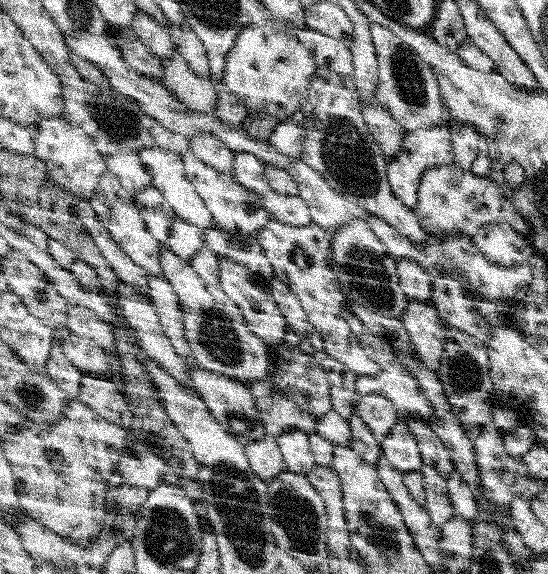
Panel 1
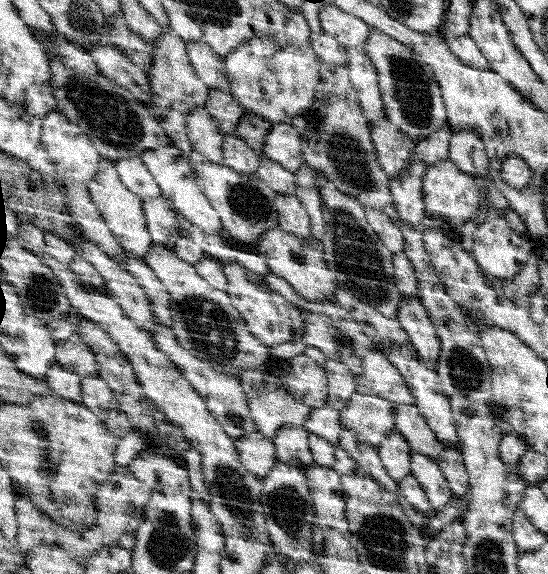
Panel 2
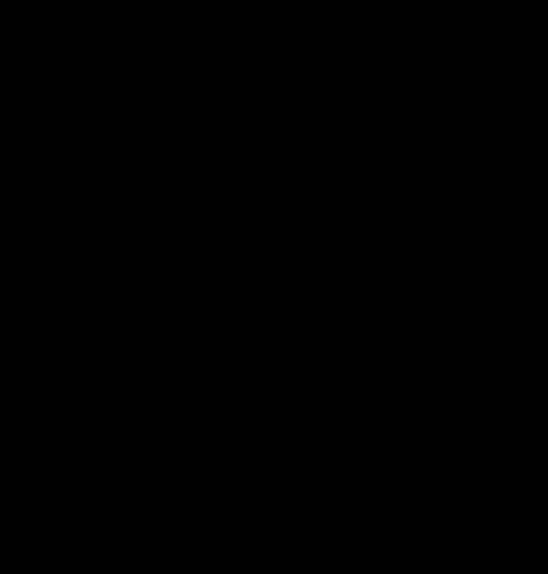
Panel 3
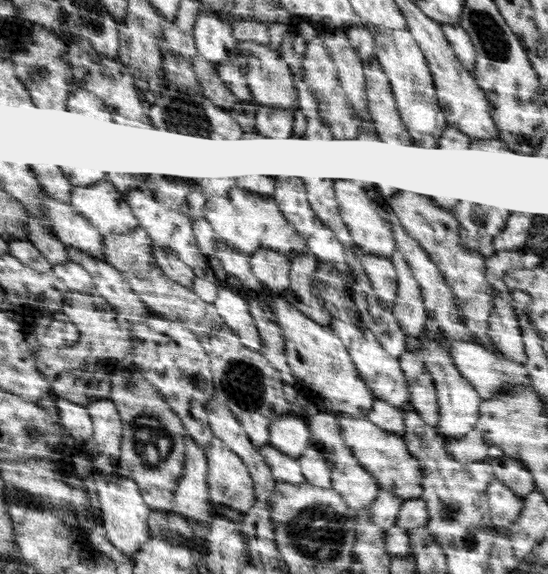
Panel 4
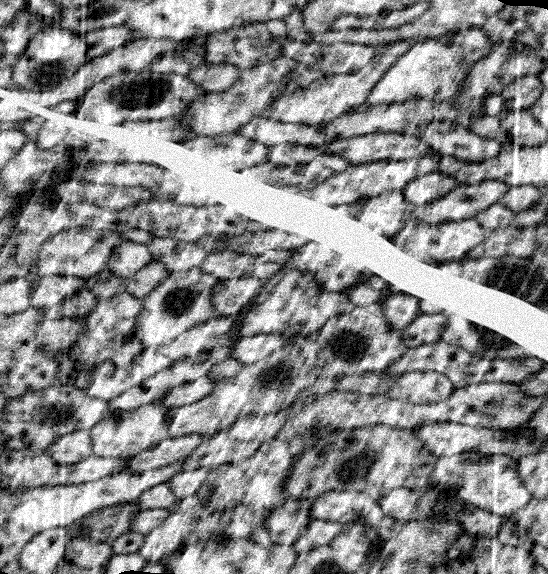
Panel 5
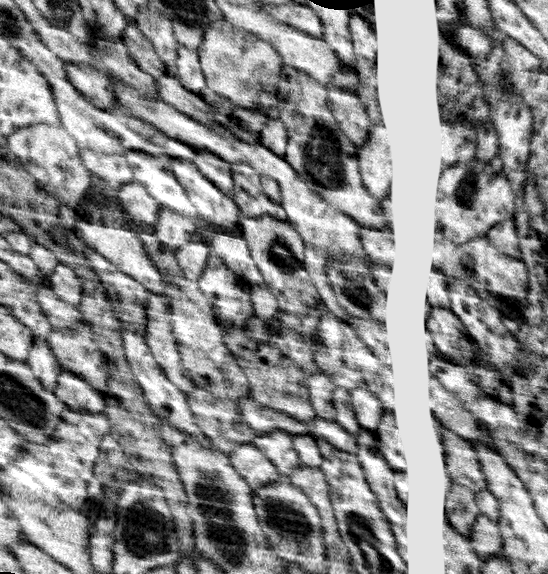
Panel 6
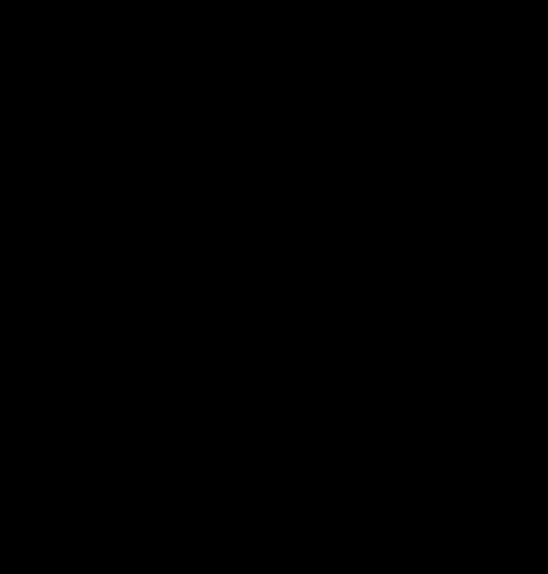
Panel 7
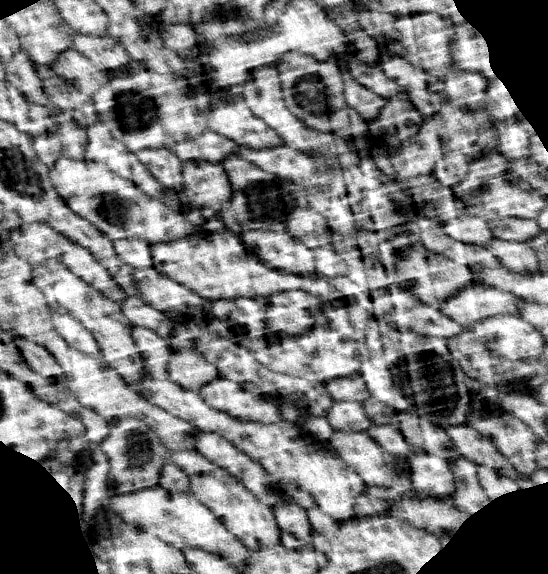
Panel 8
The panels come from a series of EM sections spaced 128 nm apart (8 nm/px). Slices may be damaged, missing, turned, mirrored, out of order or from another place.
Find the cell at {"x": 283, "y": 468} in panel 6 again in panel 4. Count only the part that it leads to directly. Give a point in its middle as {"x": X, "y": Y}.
{"x": 282, "y": 468}

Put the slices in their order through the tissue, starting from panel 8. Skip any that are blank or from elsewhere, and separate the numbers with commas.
8, 4, 5, 2, 1, 6

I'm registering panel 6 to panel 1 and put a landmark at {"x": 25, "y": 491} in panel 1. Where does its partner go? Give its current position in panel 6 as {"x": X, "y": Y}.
{"x": 4, "y": 492}

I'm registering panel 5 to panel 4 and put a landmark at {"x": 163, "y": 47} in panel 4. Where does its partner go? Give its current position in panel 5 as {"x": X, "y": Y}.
{"x": 12, "y": 347}

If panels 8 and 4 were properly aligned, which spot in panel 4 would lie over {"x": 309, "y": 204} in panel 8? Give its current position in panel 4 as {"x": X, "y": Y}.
{"x": 204, "y": 352}

